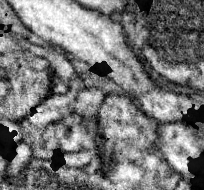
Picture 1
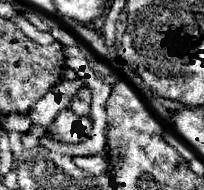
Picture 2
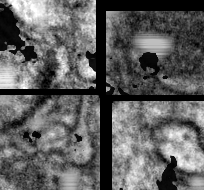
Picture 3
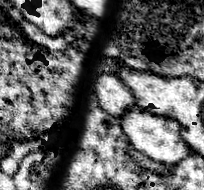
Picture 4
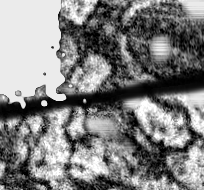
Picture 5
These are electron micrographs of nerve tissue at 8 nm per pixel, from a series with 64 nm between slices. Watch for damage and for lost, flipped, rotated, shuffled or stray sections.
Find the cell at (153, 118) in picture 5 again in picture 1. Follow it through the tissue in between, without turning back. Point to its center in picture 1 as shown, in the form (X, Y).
(181, 144)

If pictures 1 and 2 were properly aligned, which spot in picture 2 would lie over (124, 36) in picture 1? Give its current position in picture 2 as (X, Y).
(117, 46)

